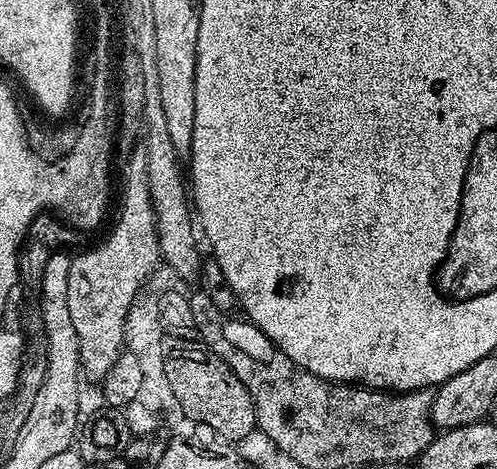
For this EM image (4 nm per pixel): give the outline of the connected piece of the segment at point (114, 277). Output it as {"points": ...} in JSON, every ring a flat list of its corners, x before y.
{"points":[[108,232,100,245,87,249,84,253,74,254,69,267,69,315,73,319,73,328,77,331,77,347,79,348,79,367,84,378,101,383,107,372,119,361,120,353,125,349,127,337,127,313,140,296,139,288,143,280,160,267,159,247,135,247,135,243,125,243,127,237,115,237]]}

